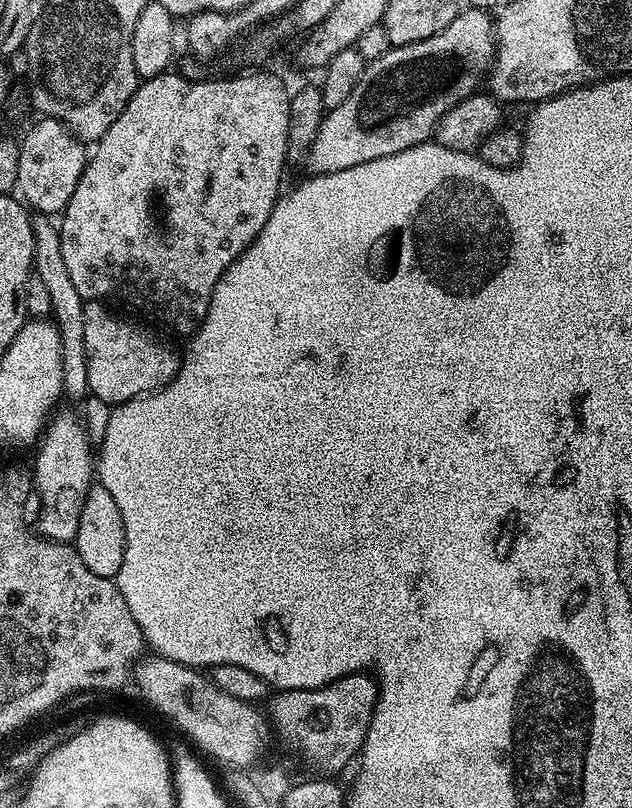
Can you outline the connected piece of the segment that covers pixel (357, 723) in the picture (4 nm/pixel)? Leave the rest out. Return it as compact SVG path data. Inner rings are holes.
M356 672L353 676L344 676L325 688L286 688L277 691L271 697L272 705L269 706L267 715L270 717L270 728L276 731L276 736L286 747L300 748L300 756L308 768L313 768L313 773L323 774L332 778L348 763L357 759L360 747L364 745L366 730L372 721L372 711L376 705L378 684L371 675Z

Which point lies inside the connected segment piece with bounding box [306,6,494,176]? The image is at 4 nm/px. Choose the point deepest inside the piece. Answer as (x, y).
(400, 99)

